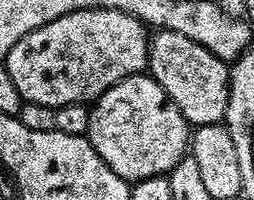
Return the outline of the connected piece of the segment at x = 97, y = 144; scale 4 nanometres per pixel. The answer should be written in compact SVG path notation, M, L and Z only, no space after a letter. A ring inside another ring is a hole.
M148 74L130 76L121 80L116 86L112 86L101 98L93 101L90 108L90 131L88 139L90 144L120 174L120 178L137 182L152 178L153 176L166 176L176 166L176 162L183 160L188 155L190 137L192 135L191 125L187 124L184 114L164 94L164 90Z

